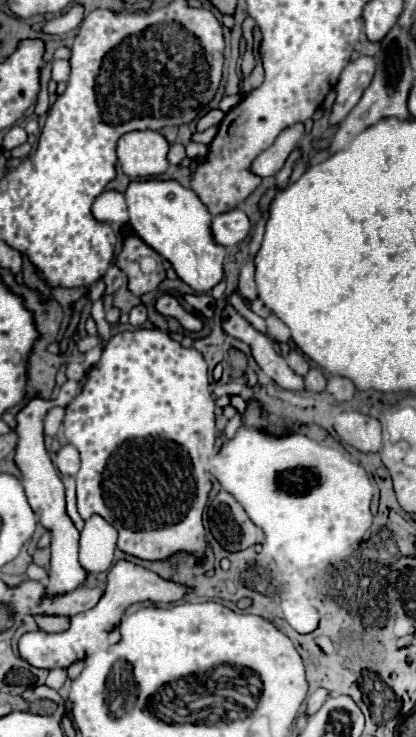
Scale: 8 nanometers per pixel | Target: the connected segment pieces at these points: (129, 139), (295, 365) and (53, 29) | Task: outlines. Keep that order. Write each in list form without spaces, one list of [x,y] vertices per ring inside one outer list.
[[[155,130],[127,132],[117,142],[117,158],[123,172],[131,178],[159,176],[167,170],[169,144]]]
[[[291,350],[289,358],[287,358],[287,364],[289,364],[289,368],[291,368],[295,374],[299,374],[299,376],[305,376],[305,374],[309,372],[309,362],[307,362],[297,350]]]
[[[73,4],[69,12],[61,14],[61,16],[55,16],[53,20],[49,20],[45,26],[43,26],[43,32],[49,32],[49,34],[65,34],[73,28],[77,28],[83,20],[83,12],[85,8],[81,4]]]

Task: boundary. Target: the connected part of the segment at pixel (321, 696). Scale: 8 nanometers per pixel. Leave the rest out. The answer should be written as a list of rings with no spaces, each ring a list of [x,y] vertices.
[[[325,690],[313,692],[313,694],[309,696],[309,700],[307,700],[307,716],[315,714],[315,712],[321,708],[321,704],[323,704],[325,700],[327,700],[327,692],[325,692]]]

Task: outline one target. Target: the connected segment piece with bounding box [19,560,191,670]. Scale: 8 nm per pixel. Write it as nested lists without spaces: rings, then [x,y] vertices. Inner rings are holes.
[[[121,560],[117,564],[113,564],[107,572],[107,586],[105,586],[105,594],[99,600],[99,604],[87,612],[81,612],[77,616],[71,618],[71,628],[67,632],[61,634],[47,634],[47,632],[29,632],[19,640],[19,654],[23,660],[27,660],[29,664],[37,666],[37,668],[69,668],[73,662],[77,660],[85,660],[89,654],[93,654],[95,650],[103,648],[107,638],[101,638],[101,632],[111,632],[119,626],[125,610],[131,604],[139,604],[139,602],[161,602],[161,604],[169,604],[169,602],[177,602],[181,600],[191,588],[185,584],[177,584],[173,580],[163,580],[159,574],[137,566],[133,562]]]

